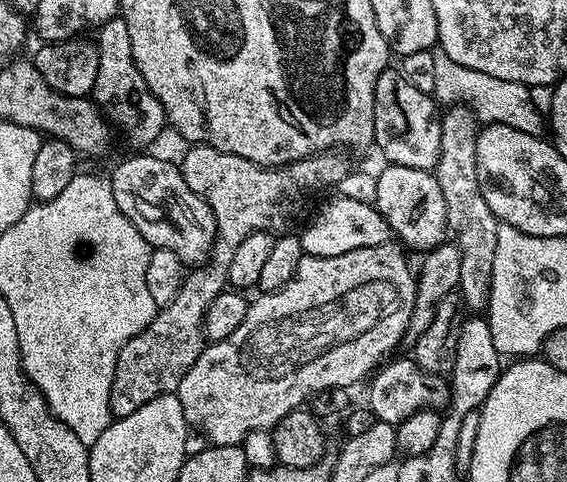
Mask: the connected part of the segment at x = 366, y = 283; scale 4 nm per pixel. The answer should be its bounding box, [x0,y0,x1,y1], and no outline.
[176,241,418,446]

